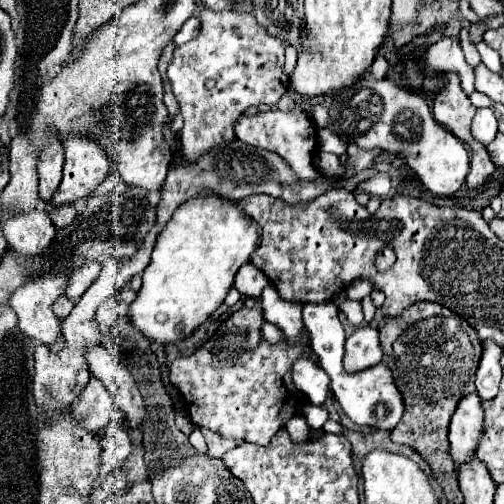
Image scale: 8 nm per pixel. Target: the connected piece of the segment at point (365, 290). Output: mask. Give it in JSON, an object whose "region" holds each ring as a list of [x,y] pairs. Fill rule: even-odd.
{"region":[[[365,278],[355,280],[355,282],[351,282],[351,286],[349,286],[349,300],[361,300],[361,298],[369,296],[371,290],[373,290],[373,284],[371,284],[369,280],[365,280]]]}

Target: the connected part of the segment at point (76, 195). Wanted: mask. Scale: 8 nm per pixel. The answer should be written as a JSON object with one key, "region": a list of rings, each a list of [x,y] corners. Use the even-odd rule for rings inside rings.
{"region":[[[67,138],[65,146],[65,168],[63,168],[63,180],[57,188],[51,206],[63,206],[71,200],[87,198],[91,190],[95,190],[101,180],[105,180],[111,158],[105,154],[105,150],[87,138]]]}

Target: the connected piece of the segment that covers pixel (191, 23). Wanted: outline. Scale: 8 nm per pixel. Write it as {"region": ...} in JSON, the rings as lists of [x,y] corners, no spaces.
{"region":[[[191,16],[191,18],[185,22],[185,26],[179,30],[179,34],[173,38],[175,46],[183,46],[185,42],[189,42],[189,40],[197,38],[197,34],[199,34],[199,28],[201,28],[201,24],[199,24],[199,18],[197,18],[197,16]]]}

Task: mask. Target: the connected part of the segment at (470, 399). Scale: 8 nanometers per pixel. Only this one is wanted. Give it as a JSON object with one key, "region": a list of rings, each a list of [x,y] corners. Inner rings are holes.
{"region":[[[469,394],[459,402],[449,426],[449,454],[457,466],[475,458],[483,434],[483,416],[483,402],[477,394]]]}

